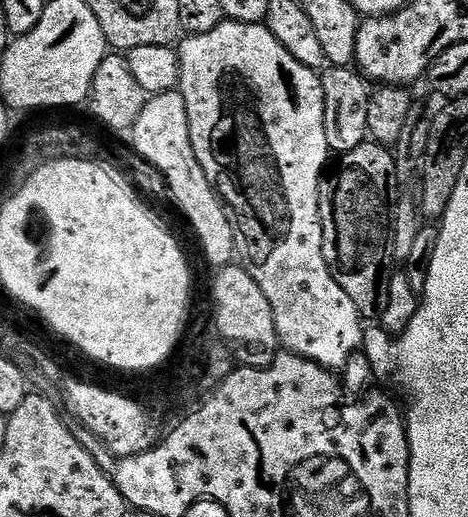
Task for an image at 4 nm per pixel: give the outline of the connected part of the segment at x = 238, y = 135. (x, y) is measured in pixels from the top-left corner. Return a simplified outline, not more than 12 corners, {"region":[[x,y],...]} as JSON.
{"region":[[266,27],[178,46],[189,139],[279,344],[342,371],[323,78]]}

